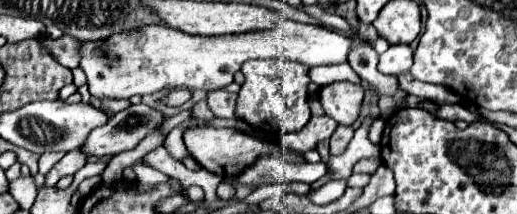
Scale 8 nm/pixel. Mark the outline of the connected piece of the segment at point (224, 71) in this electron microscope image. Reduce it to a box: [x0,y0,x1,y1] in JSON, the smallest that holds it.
[81,19,353,99]

